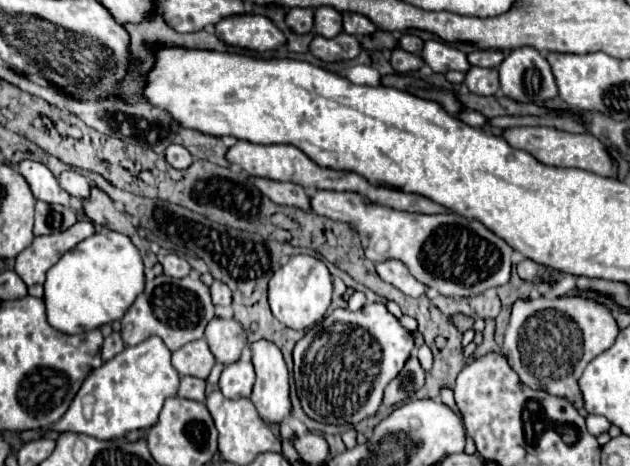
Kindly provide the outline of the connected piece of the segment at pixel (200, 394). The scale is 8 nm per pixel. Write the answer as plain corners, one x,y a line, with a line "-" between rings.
183,376
181,386
179,386
179,396
205,402
205,380
193,378
193,376

